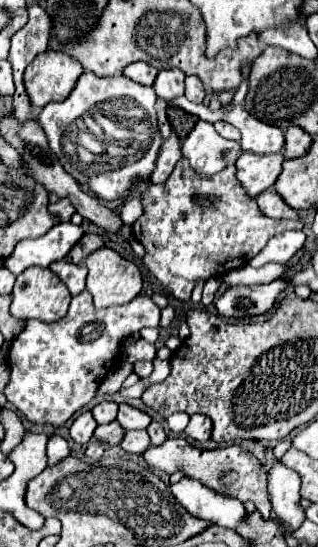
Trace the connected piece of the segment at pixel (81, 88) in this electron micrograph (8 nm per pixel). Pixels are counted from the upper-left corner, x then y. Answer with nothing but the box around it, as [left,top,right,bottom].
[39,71,161,201]

